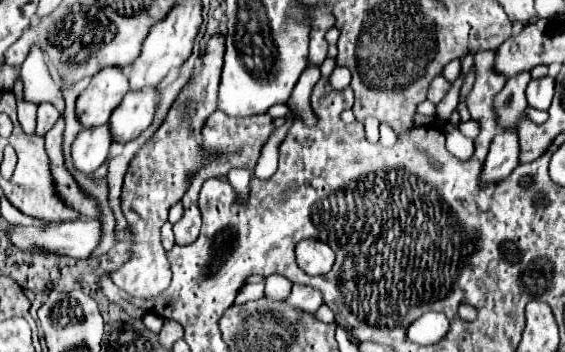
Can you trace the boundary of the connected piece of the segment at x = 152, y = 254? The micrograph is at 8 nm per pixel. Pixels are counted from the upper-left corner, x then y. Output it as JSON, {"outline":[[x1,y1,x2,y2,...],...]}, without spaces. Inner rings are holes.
{"outline":[[212,34,200,56,198,70,194,70,150,142,130,160,120,196,122,212,128,220,128,230,132,232,130,260,110,274,112,282,130,296,152,298,170,284,172,272,166,260,166,250,160,244,160,226,168,220,168,208,180,202,186,194,194,172,198,172,212,156,220,158,220,154,214,154,214,150,204,146,202,128,208,116,218,108,218,82,224,64,224,50,224,34]]}

